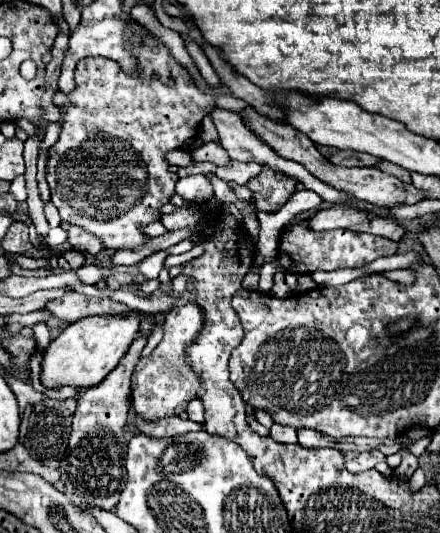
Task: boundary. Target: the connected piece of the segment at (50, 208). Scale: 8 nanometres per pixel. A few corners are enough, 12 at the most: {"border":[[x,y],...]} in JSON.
{"border":[[51,201],[44,204],[50,228],[60,226],[62,220]]}

